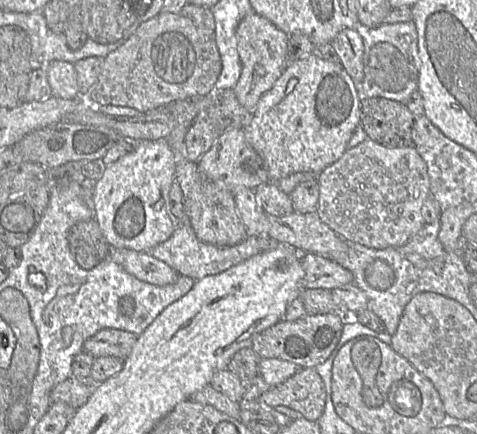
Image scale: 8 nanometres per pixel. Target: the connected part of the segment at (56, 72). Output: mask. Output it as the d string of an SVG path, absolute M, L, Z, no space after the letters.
M53 60L45 65L52 95L63 99L80 97L74 64Z

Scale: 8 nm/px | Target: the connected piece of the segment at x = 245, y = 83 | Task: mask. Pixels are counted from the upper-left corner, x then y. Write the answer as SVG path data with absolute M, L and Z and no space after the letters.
M252 11L239 22L236 38L242 70L233 90L243 107L254 110L260 97L274 85L287 66L289 35L267 18Z

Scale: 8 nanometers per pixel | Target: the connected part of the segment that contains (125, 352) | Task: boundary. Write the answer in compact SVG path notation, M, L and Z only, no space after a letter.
M104 328L88 338L83 350L93 357L113 356L126 360L135 345L138 336L133 332L114 328Z

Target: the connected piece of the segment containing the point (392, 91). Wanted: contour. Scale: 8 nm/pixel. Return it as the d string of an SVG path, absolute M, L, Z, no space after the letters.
M359 22L355 28L364 42L364 77L359 85L360 97L383 97L406 102L417 90L420 59L418 55L418 35L414 22L383 23L368 28Z

